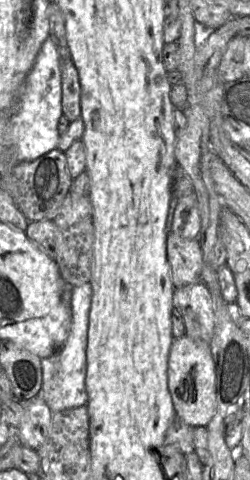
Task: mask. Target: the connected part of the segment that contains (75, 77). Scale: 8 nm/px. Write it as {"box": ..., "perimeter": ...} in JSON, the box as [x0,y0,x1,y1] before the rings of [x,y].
{"box":[59,48,81,121],"perimeter":[[[59,48],[63,115],[70,121],[81,117],[81,86],[79,74],[74,66],[69,49]]]}

